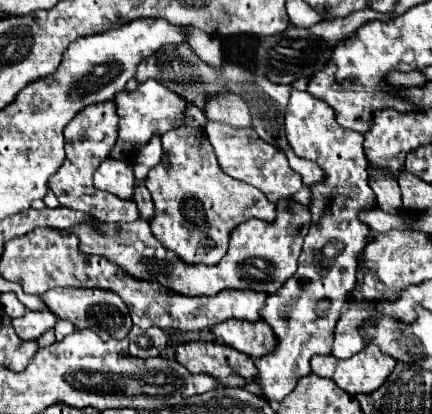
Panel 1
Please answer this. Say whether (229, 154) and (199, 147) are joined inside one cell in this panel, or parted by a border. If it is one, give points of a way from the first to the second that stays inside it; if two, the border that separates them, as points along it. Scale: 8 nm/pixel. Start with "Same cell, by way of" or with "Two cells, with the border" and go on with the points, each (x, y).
Two cells, with the border (204, 129), (207, 139), (217, 156), (220, 168), (228, 176), (233, 177), (233, 179), (256, 187), (264, 193), (264, 196), (271, 203), (276, 204)

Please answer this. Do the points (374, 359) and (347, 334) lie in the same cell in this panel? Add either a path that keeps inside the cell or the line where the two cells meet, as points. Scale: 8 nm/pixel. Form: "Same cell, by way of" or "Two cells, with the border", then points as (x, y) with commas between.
Two cells, with the border (331, 354), (332, 356), (338, 357), (340, 360), (348, 359), (349, 357), (355, 355), (355, 353), (361, 351), (361, 349), (366, 348), (368, 344)

